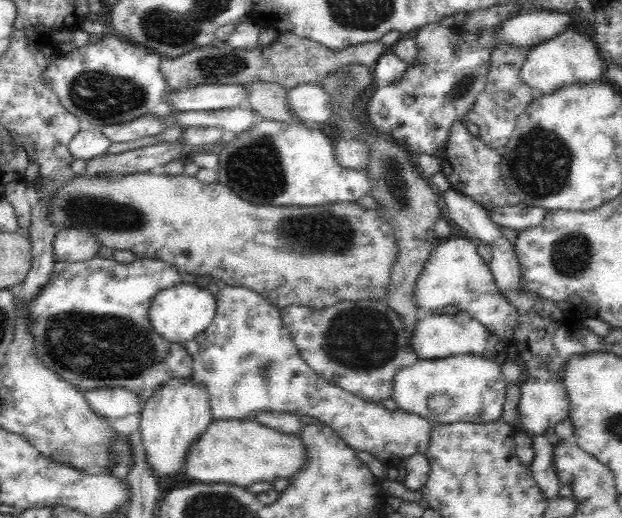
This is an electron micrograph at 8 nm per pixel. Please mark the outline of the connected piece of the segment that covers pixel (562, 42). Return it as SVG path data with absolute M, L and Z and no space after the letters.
M577 28L563 30L558 36L531 46L527 59L520 69L520 76L536 94L548 94L561 86L581 82L588 84L605 78L605 61L598 54L597 46L583 36Z

